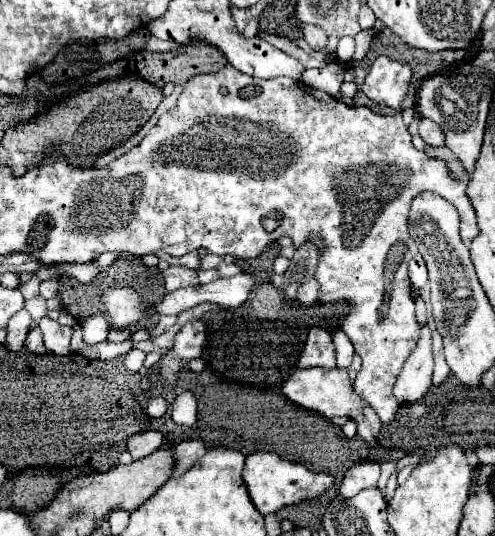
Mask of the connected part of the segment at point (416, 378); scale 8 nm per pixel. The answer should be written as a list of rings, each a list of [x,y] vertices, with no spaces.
[[[424,324],[418,346],[408,356],[394,384],[394,396],[398,398],[398,402],[412,404],[420,400],[432,386],[432,372],[434,372],[434,360],[432,360],[432,346],[430,346],[430,328],[428,324]]]

